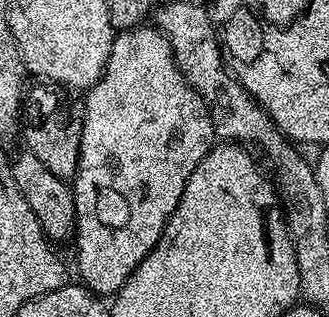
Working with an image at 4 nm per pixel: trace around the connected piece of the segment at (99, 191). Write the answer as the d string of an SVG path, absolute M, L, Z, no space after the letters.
M139 26L137 28L127 28L119 31L112 42L112 50L108 54L106 69L102 72L102 77L95 82L85 93L86 109L80 113L82 121L82 137L80 138L80 154L78 155L78 168L72 177L72 191L74 193L74 231L72 233L72 244L78 247L78 272L81 283L89 288L91 292L103 297L113 297L128 282L130 275L140 266L140 262L154 249L156 242L162 236L162 231L166 229L166 223L170 215L176 210L180 198L184 194L184 186L196 170L196 166L205 158L216 137L214 127L210 124L210 111L206 108L205 102L194 93L186 77L176 66L174 55L170 49L168 38L159 32L157 27Z

